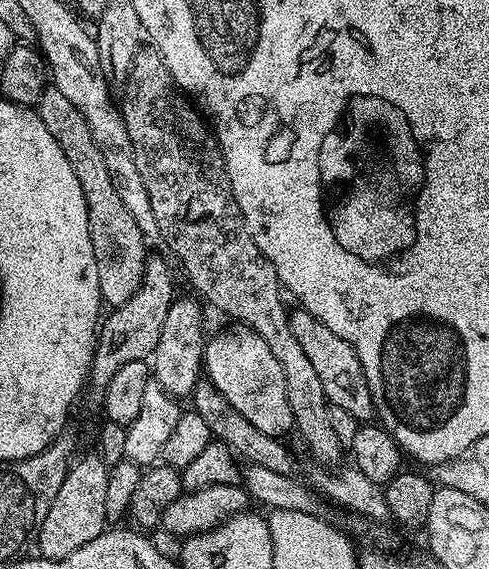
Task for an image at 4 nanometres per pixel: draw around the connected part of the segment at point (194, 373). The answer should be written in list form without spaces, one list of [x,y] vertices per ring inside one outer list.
[[[174,297],[167,312],[167,320],[163,320],[163,336],[159,336],[159,344],[155,344],[151,359],[152,381],[161,385],[163,392],[178,400],[188,399],[192,395],[203,372],[207,333],[201,323],[202,303],[196,297],[193,298]]]

